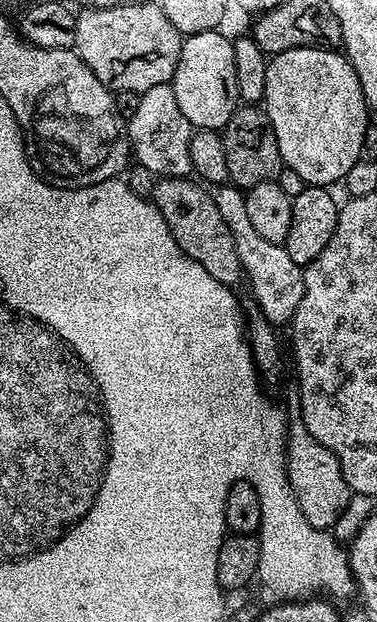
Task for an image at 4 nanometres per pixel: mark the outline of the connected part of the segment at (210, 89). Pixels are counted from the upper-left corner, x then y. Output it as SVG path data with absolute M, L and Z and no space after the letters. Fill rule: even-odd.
M223 31L194 32L183 37L180 46L178 66L174 70L170 81L174 90L174 98L178 98L178 106L182 114L192 123L193 129L211 128L223 130L230 118L235 114L240 100L240 91L236 85L236 71L234 70L234 43L223 36Z

